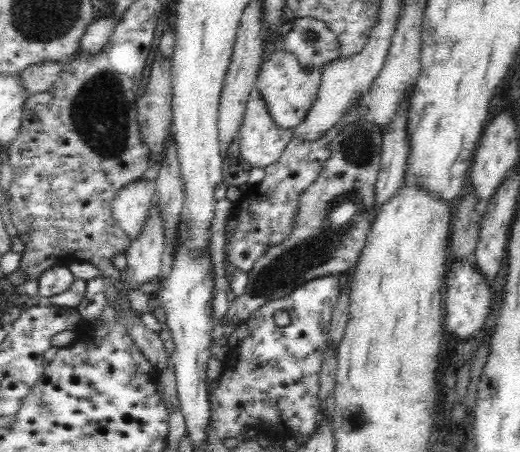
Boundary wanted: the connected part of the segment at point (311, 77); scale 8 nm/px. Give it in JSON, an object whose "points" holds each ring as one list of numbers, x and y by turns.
{"points":[[278,49,262,63,258,70,256,87,260,90,263,100,267,103,277,126,294,128,305,120,318,95,322,71,303,67,299,59,289,51]]}

